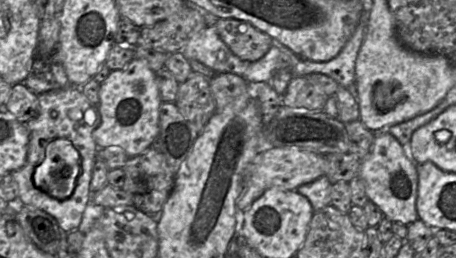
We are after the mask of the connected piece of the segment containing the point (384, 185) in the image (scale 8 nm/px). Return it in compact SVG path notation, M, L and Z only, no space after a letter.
M387 130L374 133L373 147L370 153L361 160L359 177L364 182L368 199L380 208L384 216L392 222L408 226L418 219L417 164L406 157L403 146Z

